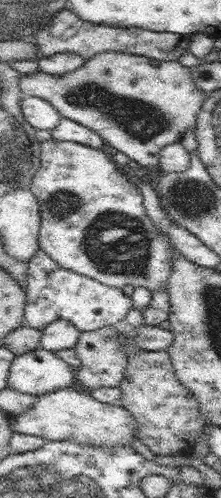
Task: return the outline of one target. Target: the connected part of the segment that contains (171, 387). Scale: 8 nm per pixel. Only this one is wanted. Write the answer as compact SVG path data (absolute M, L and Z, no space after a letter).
M169 350L130 352L129 369L120 388L124 391L120 404L129 408L137 418L138 433L136 434L139 434L139 440L155 454L166 455L166 457L176 456L182 450L186 450L198 442L198 438L204 430L204 414L200 409L199 399L190 391L190 387L186 387L181 381Z

